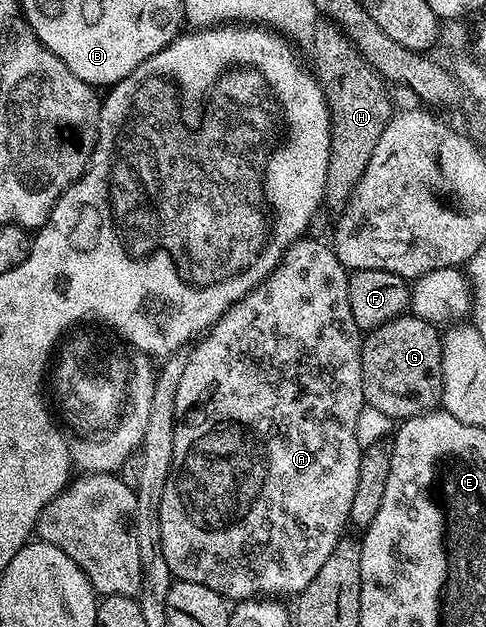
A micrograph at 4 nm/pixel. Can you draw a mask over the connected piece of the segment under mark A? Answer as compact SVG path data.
M303 238L294 244L294 247L286 253L285 259L275 268L263 284L258 285L249 292L240 302L233 304L225 315L221 317L210 329L209 333L193 345L194 353L185 357L184 375L180 378L180 387L176 390L176 426L174 427L174 445L172 446L172 470L168 474L168 486L164 486L164 499L160 501L160 538L162 539L162 553L164 562L168 562L168 570L171 577L188 582L200 582L200 586L208 586L208 590L216 590L216 594L225 596L230 602L257 601L259 598L286 598L282 596L297 597L299 592L316 578L320 566L328 554L338 544L342 532L348 528L350 511L352 510L352 498L356 495L356 477L360 474L360 458L362 447L356 438L356 421L360 419L360 410L366 404L364 398L364 386L362 385L362 342L364 333L356 326L356 318L352 318L352 306L348 302L348 286L350 285L350 272L340 262L340 258L334 253L329 243L321 244L318 240Z

